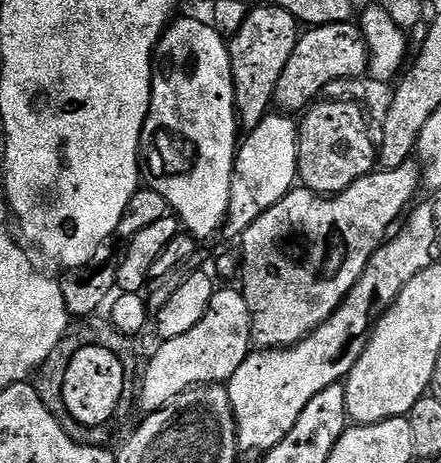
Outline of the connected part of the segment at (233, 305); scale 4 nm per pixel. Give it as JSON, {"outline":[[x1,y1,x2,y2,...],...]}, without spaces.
{"outline":[[218,289,211,297,211,305,207,309,203,321,199,321,199,325,195,325,195,329,183,333,183,337,164,340,160,344,161,348,150,357,149,364,145,367,145,376,141,379,142,412,148,413,163,409,167,404,174,403,186,391,210,385,228,384,235,369,239,369,239,365,243,365,243,361,249,356,252,343,253,322,251,313,247,309,247,301,241,296,240,290]]}

